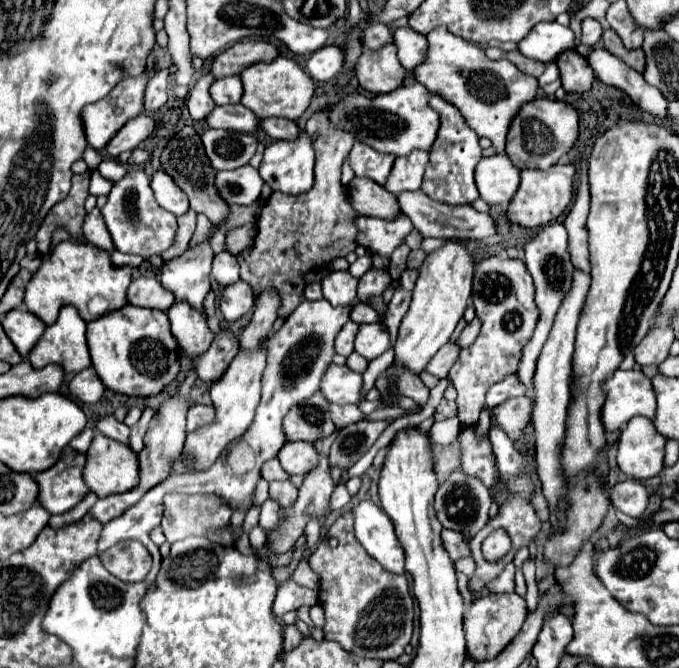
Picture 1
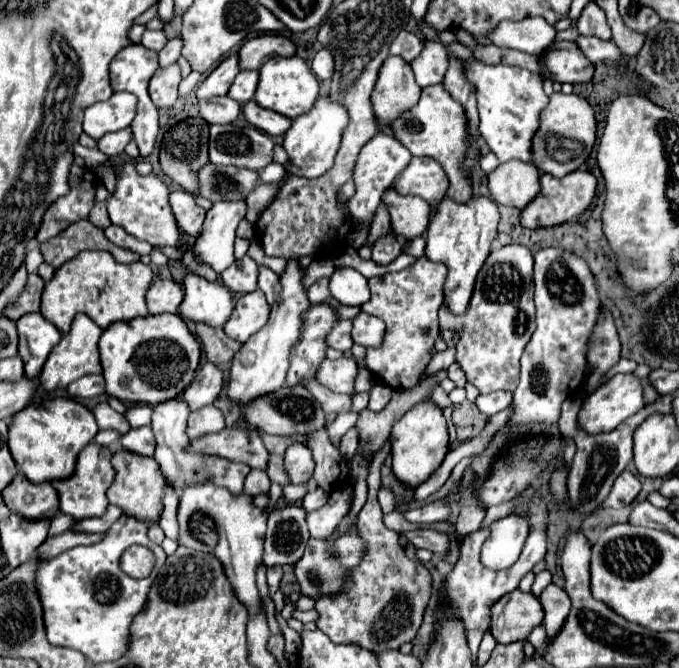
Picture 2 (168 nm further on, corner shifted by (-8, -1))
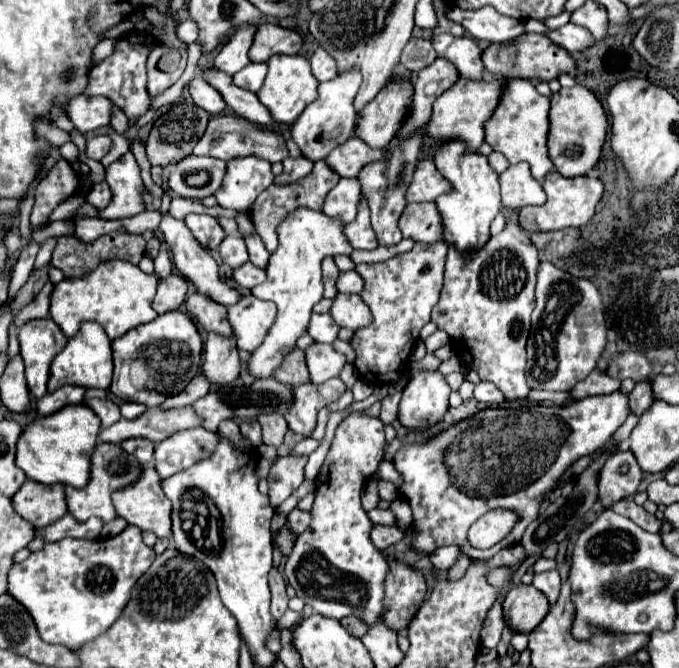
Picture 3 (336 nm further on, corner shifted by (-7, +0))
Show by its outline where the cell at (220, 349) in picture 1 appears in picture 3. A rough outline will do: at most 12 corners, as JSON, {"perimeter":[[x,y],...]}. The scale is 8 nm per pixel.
{"perimeter":[[189,294],[187,312],[205,332],[231,334],[225,306]]}

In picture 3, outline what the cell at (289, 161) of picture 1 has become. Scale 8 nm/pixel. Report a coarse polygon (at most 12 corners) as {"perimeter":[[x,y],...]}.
{"perimeter":[[359,70],[319,84],[291,126],[303,158],[325,160],[357,120]]}

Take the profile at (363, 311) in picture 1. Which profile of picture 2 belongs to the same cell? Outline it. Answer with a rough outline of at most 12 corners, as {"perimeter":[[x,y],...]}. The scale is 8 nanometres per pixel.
{"perimeter":[[333,298],[328,303],[335,307],[341,319],[352,320],[360,307],[339,306]]}

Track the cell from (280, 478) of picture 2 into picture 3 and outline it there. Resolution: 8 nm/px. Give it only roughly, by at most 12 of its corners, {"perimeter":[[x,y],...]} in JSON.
{"perimeter":[[259,416],[263,442],[279,448],[287,432],[283,416]]}

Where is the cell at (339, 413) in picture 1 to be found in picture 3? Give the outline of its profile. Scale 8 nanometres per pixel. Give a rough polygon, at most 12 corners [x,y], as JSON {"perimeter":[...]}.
{"perimeter":[[295,348],[275,370],[287,386],[309,384],[305,352]]}

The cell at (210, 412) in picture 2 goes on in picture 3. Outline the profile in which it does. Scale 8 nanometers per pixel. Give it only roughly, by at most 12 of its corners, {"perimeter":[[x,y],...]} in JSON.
{"perimeter":[[191,406],[149,408],[99,432],[101,442],[149,438],[201,426]]}

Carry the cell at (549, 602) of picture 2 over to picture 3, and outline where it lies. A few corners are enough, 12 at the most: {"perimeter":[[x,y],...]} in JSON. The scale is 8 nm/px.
{"perimeter":[[559,572],[535,574],[533,586],[555,604],[561,588]]}

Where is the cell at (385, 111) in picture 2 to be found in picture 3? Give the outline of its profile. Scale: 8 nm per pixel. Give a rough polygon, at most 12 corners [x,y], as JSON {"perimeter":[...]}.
{"perimeter":[[393,78],[363,108],[357,136],[385,148],[405,124],[413,84]]}

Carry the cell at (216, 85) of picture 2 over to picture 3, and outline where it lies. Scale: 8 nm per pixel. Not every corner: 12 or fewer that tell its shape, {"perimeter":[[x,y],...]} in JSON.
{"perimeter":[[253,26],[237,30],[213,68],[233,76],[249,64]]}

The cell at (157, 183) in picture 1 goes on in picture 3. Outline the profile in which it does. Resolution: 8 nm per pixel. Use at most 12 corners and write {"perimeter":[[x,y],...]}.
{"perimeter":[[187,214],[185,224],[195,240],[215,250],[225,238],[211,216]]}

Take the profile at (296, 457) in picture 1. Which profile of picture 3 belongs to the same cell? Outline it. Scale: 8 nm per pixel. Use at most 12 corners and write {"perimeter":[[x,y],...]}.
{"perimeter":[[281,456],[269,470],[271,506],[303,482],[307,458]]}

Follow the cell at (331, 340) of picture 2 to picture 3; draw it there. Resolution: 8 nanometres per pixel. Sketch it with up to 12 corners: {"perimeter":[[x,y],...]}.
{"perimeter":[[313,314],[307,332],[315,342],[333,344],[339,326],[329,314]]}

